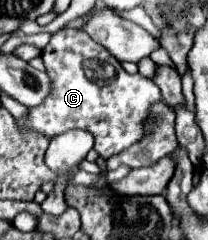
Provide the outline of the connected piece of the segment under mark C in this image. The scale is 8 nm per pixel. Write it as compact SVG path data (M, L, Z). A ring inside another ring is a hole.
M72 28L60 30L50 38L48 46L42 50L42 60L46 66L46 74L50 76L52 92L46 96L42 104L30 108L26 118L16 120L18 126L22 126L22 130L38 132L48 138L54 138L74 128L88 130L94 136L94 150L106 160L122 152L124 148L132 146L144 136L142 120L146 120L150 104L162 98L158 86L152 80L142 78L140 74L128 74L108 50L96 44L86 32ZM86 60L108 62L118 70L118 76L110 84L98 86L90 82L84 74L82 66Z

